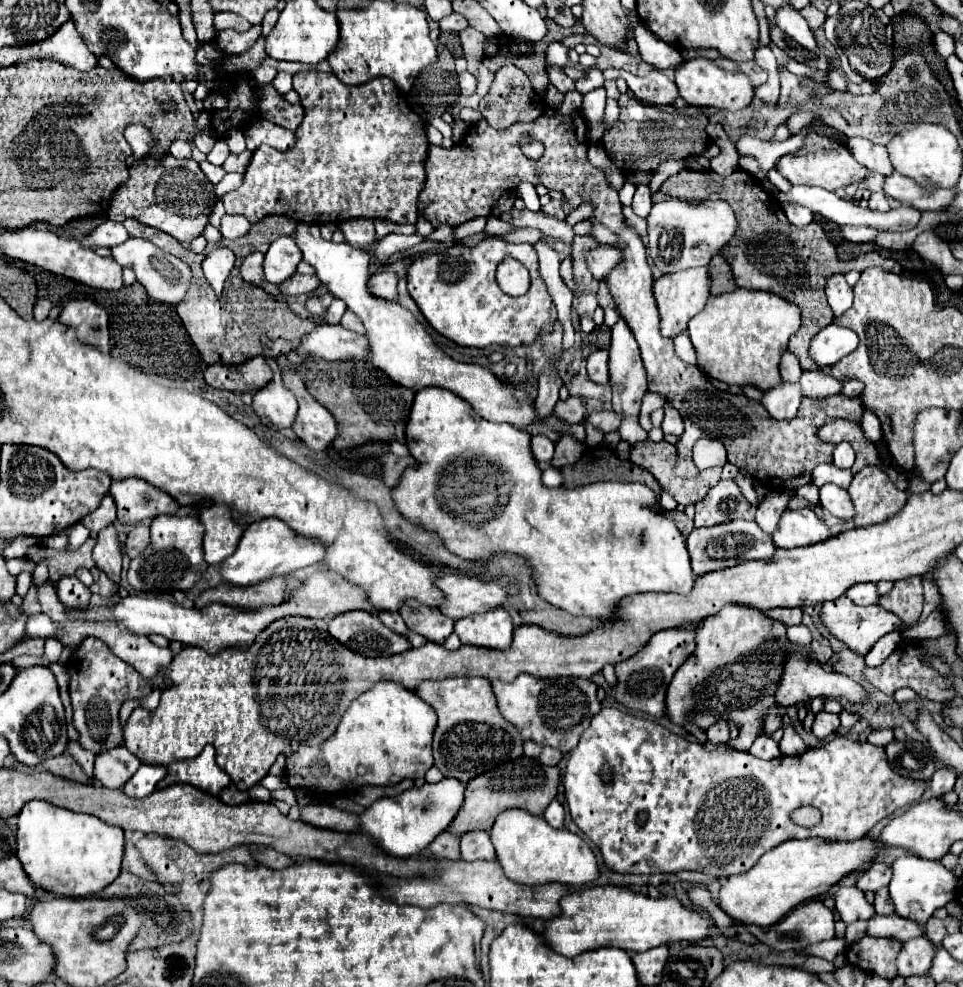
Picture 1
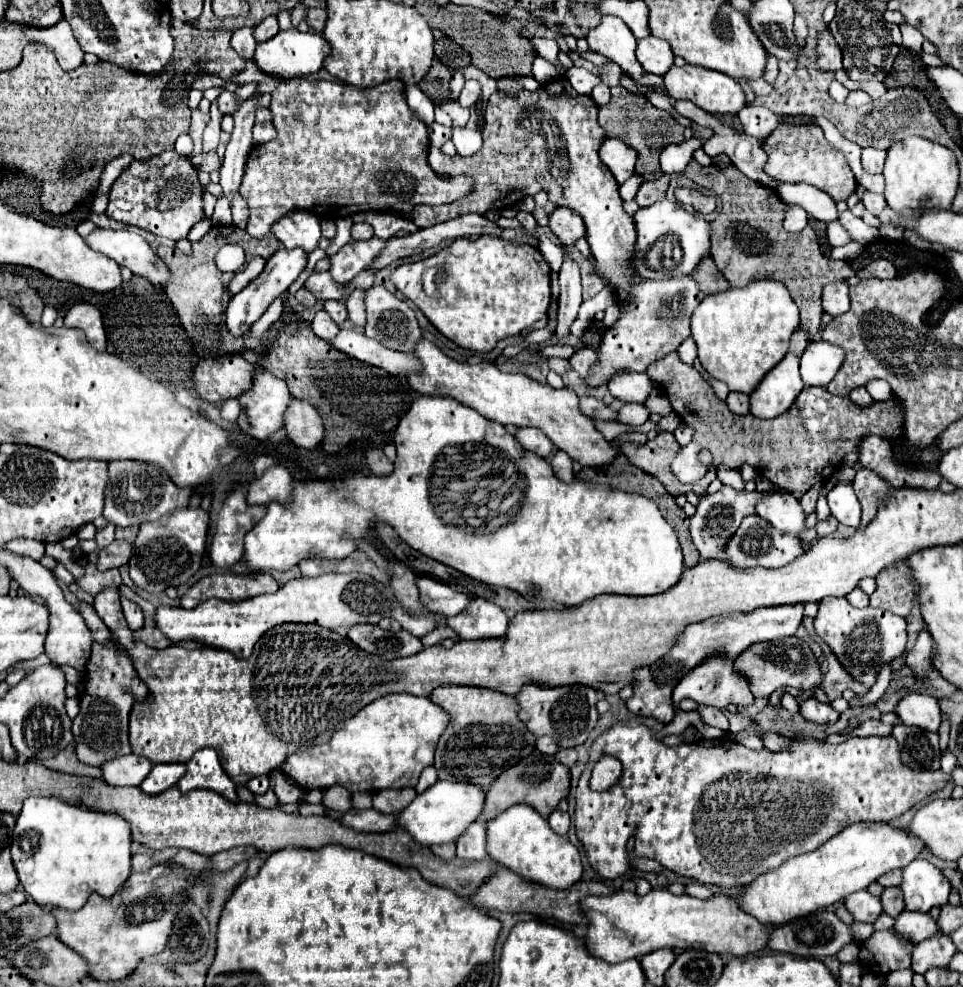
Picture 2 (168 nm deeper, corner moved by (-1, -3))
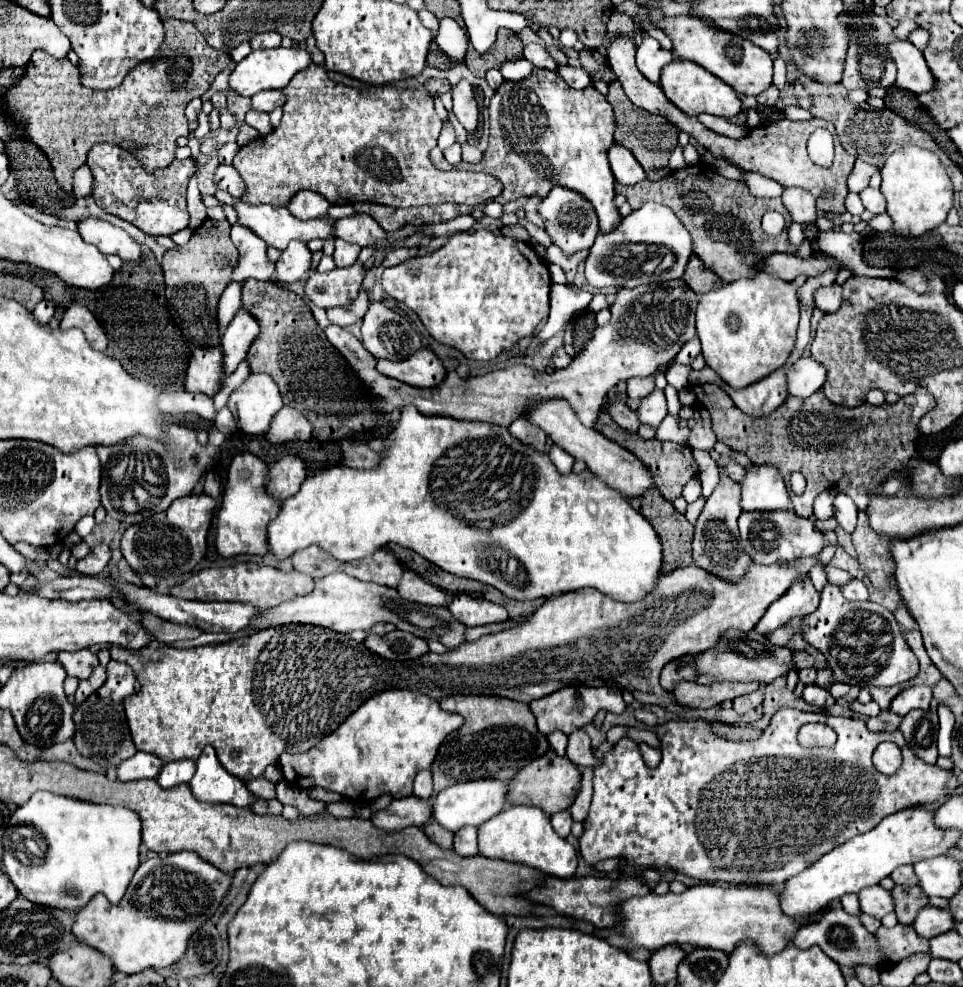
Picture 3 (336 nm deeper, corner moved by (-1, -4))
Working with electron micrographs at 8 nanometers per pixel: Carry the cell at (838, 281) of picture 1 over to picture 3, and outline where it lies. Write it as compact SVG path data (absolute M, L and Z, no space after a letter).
M833 284L833 286L827 286L827 288L819 288L815 292L815 304L825 314L837 312L839 306L841 306L841 302L843 302L843 292L841 292L839 284Z

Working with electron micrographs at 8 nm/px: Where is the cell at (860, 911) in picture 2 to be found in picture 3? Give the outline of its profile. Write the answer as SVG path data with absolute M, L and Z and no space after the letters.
M869 886L869 888L863 888L859 894L859 906L861 906L861 912L863 914L869 914L873 918L883 918L885 914L893 912L895 904L893 904L893 898L891 898L891 892L883 890L881 886Z

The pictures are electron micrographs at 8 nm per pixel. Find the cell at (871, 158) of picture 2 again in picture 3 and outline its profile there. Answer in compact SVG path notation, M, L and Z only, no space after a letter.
M856 160L855 166L853 166L853 172L849 174L849 180L847 180L847 186L851 192L863 192L863 188L869 186L869 178L873 174L877 174L879 168L873 166L873 164L867 164L863 160Z

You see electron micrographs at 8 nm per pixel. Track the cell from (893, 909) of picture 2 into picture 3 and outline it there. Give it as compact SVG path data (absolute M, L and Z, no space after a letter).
M895 886L891 890L893 900L895 900L895 914L899 924L911 924L921 908L929 904L927 896L917 886Z

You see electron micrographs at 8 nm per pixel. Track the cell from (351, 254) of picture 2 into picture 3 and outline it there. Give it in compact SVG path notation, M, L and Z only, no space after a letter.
M335 240L335 254L333 254L333 260L339 268L345 268L345 266L351 266L357 258L359 258L359 252L361 252L361 246L359 244L351 244L351 242L343 242L343 240Z

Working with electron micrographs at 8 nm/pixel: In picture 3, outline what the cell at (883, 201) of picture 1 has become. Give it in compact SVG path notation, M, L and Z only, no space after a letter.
M865 188L861 194L861 200L863 200L863 206L871 212L871 214L883 214L885 212L885 200L883 200L883 194L881 190L875 190L875 188Z

